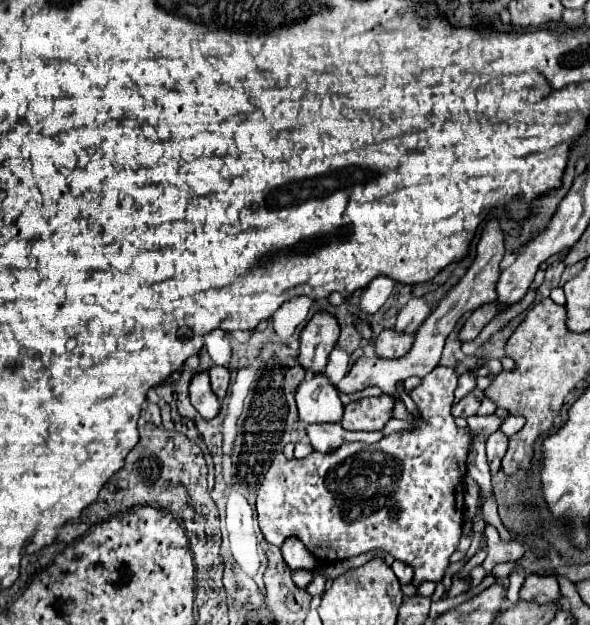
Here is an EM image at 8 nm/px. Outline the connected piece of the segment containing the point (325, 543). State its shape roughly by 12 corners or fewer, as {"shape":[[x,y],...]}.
{"shape":[[456,370],[412,430],[278,454],[264,538],[324,564],[378,548],[440,582],[462,534],[472,430]]}

